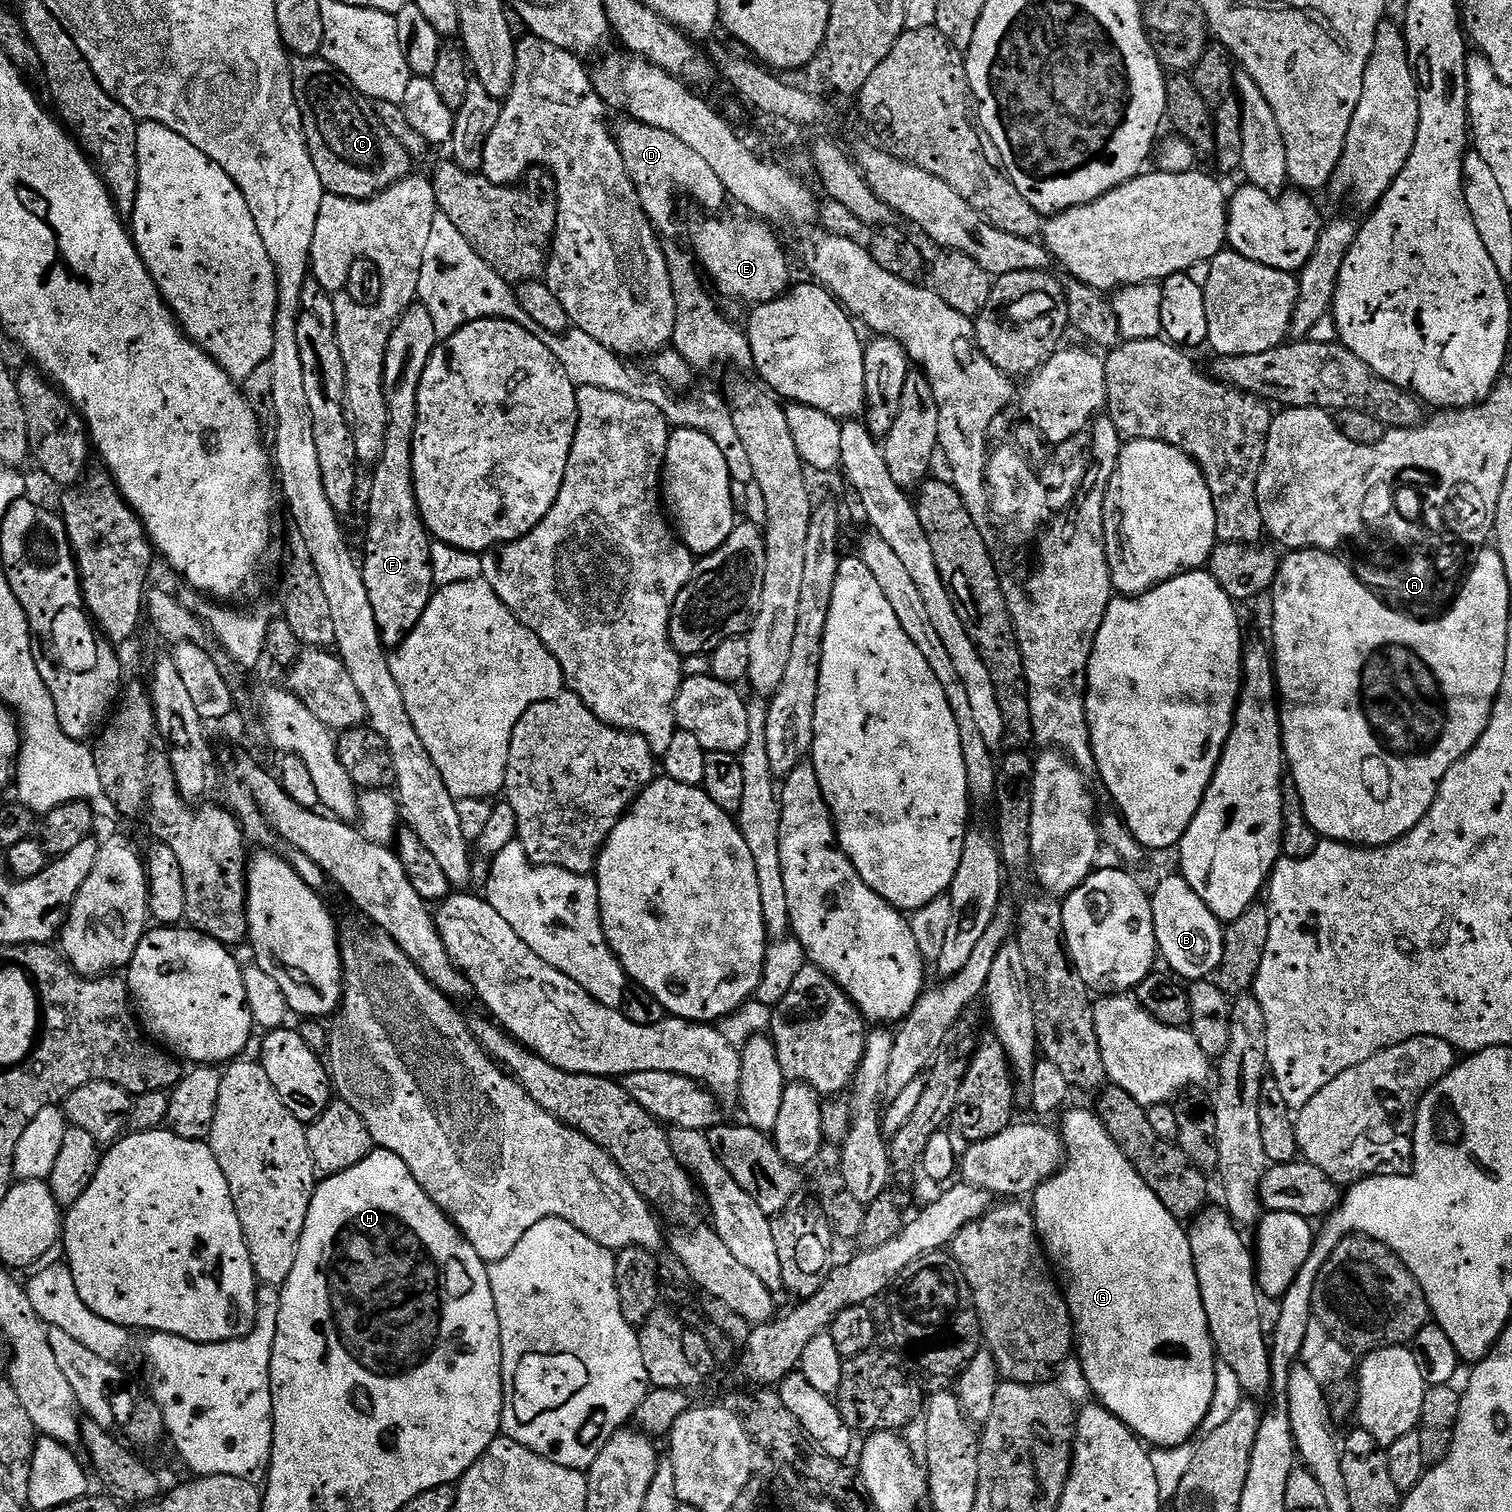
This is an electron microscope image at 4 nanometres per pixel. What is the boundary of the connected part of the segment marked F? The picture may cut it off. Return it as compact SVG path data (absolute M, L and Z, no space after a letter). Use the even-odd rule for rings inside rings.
M413 302L402 314L394 334L390 334L390 346L386 346L384 393L388 403L388 429L386 446L382 450L379 462L374 465L373 472L376 473L372 476L372 489L368 492L368 537L364 540L362 567L366 594L370 594L370 606L374 606L374 622L378 622L380 637L385 649L388 650L399 648L414 630L414 626L418 626L434 591L430 562L432 540L427 526L424 525L424 519L420 516L420 507L416 501L412 459L414 458L414 430L418 418L418 386L422 386L422 374L426 370L426 362L430 362L430 354L434 354L437 343L434 318L430 318L430 310L426 310L426 306L422 303Z

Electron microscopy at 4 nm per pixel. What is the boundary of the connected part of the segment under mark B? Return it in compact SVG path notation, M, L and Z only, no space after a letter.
M1179 874L1166 877L1156 889L1151 889L1150 899L1156 947L1162 960L1173 968L1169 969L1188 982L1211 977L1222 962L1225 925L1213 914L1210 906L1206 906L1206 902L1194 894L1192 887Z

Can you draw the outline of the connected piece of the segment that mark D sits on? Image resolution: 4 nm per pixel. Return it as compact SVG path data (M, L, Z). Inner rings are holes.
M624 118L621 121L620 125L615 125L614 135L618 150L622 154L622 162L626 162L626 170L638 190L638 198L642 202L642 210L646 210L650 222L661 233L672 232L676 228L676 191L679 188L686 195L693 196L702 207L709 208L712 211L709 213L719 213L716 211L723 206L724 200L727 201L729 199L729 194L718 179L718 174L714 174L714 170L710 170L710 165L706 163L706 158L701 158L696 151L690 150L690 146L686 146L686 142L682 142L682 138L676 138L674 134L670 134L666 130L655 128L650 124L644 124L640 120L631 118Z

